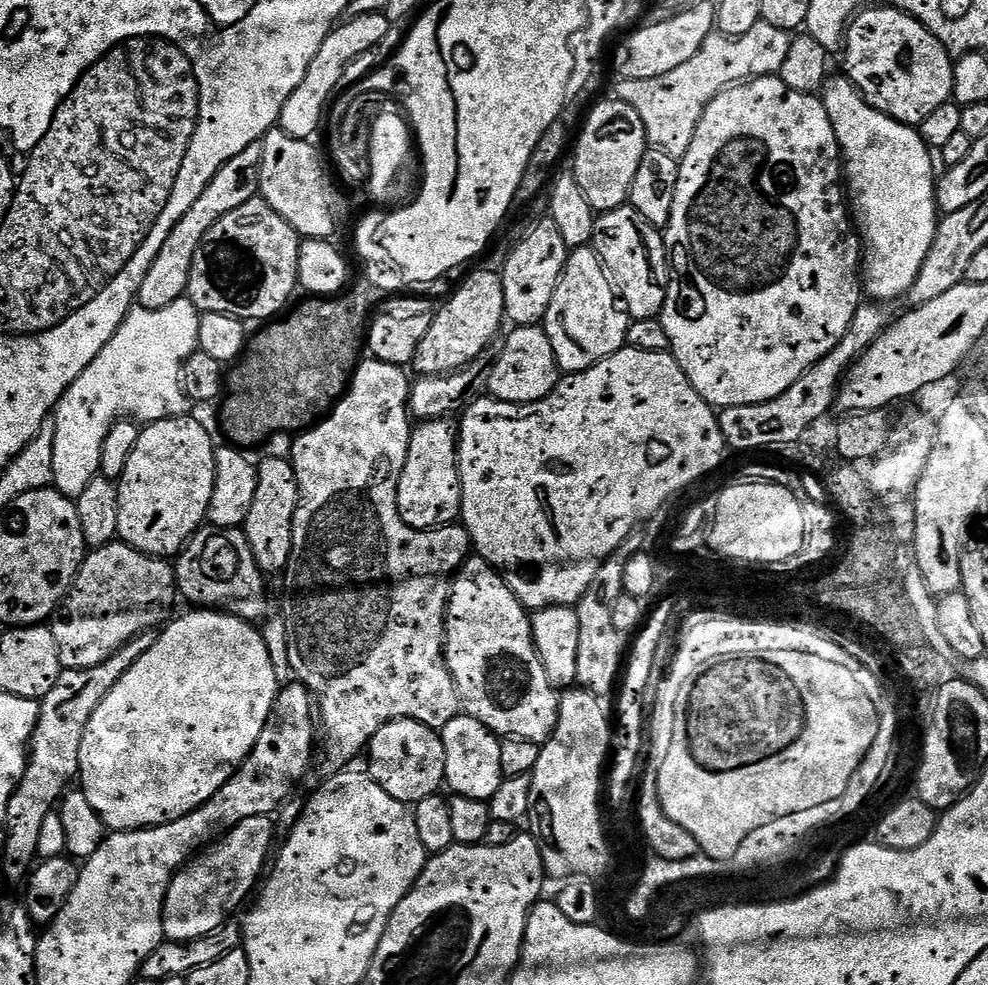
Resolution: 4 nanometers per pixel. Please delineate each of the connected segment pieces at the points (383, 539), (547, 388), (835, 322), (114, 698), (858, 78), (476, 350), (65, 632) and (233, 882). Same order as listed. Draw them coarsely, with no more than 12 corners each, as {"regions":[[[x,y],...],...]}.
{"regions":[[[403,367],[299,433],[282,615],[321,777],[461,715],[463,523],[411,528]],[[540,326],[511,329],[487,391],[511,404],[546,398],[562,378]],[[819,95],[708,103],[658,319],[713,409],[838,346],[862,241]],[[228,612],[169,623],[82,734],[112,832],[174,822],[254,750],[278,681]],[[865,7],[844,68],[874,110],[919,126],[953,57],[908,12]],[[499,271],[472,272],[432,317],[420,376],[489,351],[505,323]],[[91,549],[50,620],[61,669],[106,662],[178,600],[167,559]],[[251,816],[191,857],[165,937],[220,931],[261,883],[274,820]]]}

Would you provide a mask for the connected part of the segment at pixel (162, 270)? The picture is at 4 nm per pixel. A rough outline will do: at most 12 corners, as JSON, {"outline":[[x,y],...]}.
{"outline":[[262,147],[230,158],[144,276],[139,307],[188,291],[200,239],[260,196]]}

